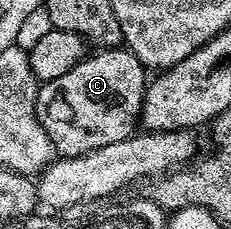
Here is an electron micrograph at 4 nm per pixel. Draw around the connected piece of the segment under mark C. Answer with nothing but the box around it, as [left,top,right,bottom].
[37,46,147,157]

